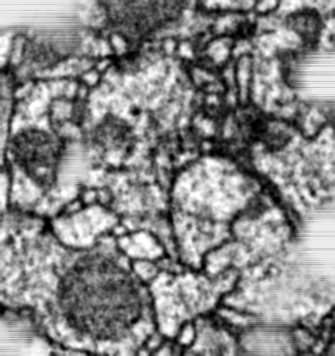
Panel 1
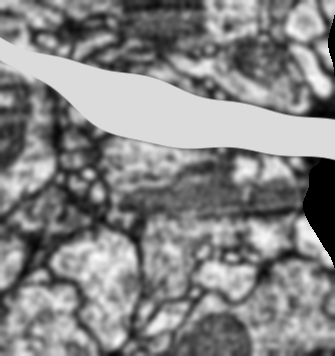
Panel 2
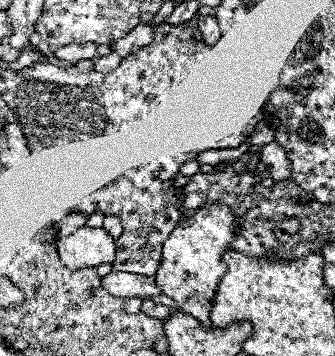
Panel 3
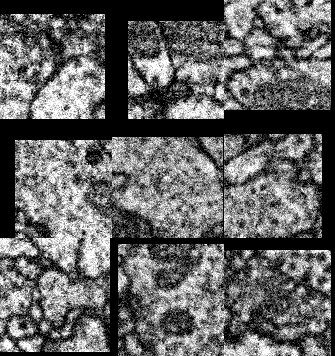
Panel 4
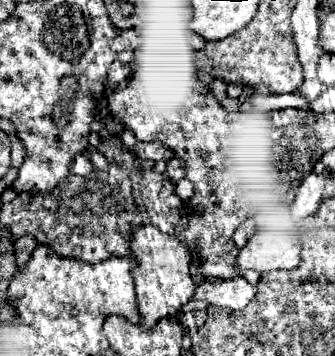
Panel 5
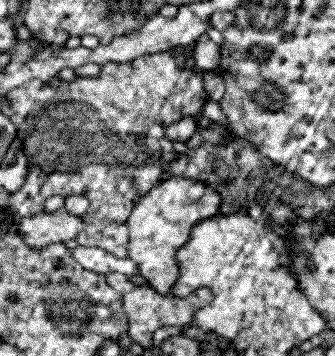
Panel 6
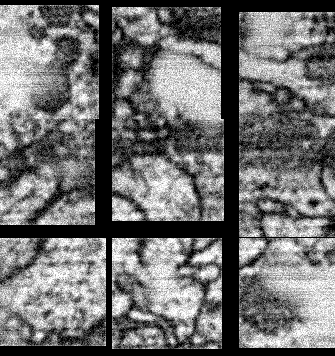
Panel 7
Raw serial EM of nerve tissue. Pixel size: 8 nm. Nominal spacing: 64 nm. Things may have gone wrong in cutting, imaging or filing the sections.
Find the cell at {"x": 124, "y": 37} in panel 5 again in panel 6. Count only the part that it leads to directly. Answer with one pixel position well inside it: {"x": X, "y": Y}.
{"x": 221, "y": 21}

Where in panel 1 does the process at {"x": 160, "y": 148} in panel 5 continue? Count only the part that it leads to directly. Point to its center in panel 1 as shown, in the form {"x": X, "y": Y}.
{"x": 204, "y": 126}

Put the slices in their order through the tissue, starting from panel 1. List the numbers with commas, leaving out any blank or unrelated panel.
1, 2, 7, 6, 4, 3, 5

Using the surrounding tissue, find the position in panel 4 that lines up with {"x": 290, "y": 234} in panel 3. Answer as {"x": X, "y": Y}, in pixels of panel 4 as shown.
{"x": 269, "y": 321}

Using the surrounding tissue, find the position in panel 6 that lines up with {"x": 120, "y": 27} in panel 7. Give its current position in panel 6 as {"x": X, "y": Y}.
{"x": 215, "y": 25}

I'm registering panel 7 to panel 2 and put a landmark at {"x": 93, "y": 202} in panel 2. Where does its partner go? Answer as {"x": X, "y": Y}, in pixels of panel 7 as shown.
{"x": 150, "y": 129}

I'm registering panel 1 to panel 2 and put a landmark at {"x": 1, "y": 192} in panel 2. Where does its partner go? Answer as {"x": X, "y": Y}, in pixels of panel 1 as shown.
{"x": 300, "y": 114}

